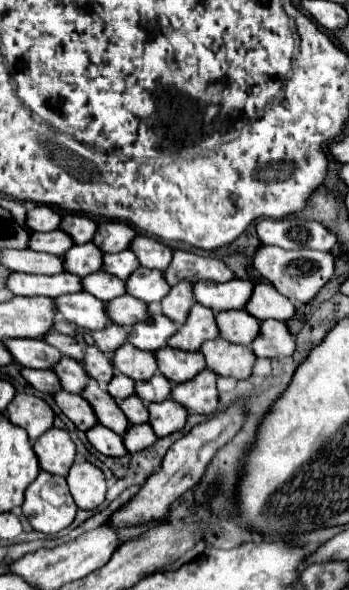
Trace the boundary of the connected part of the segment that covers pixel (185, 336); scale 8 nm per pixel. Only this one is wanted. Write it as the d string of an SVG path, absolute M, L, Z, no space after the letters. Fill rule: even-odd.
M194 304L190 308L190 314L188 314L184 326L178 330L178 334L170 336L170 340L166 344L170 348L196 352L202 346L202 342L214 340L214 338L218 338L218 328L214 326L214 312Z

